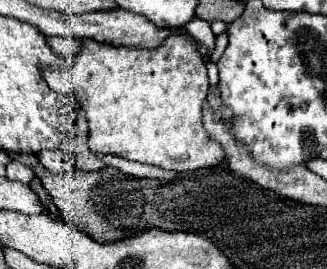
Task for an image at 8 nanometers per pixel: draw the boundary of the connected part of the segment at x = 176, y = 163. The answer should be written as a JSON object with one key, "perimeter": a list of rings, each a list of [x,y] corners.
{"perimeter":[[[172,35],[162,47],[154,51],[138,47],[112,47],[90,39],[82,43],[84,47],[80,55],[76,55],[72,67],[62,65],[60,69],[53,71],[43,67],[42,77],[58,95],[61,81],[72,83],[74,97],[88,119],[88,147],[92,153],[118,155],[128,161],[158,165],[176,173],[196,171],[202,167],[216,167],[226,159],[222,145],[208,139],[208,133],[202,127],[202,103],[210,85],[206,65],[188,35]]]}

